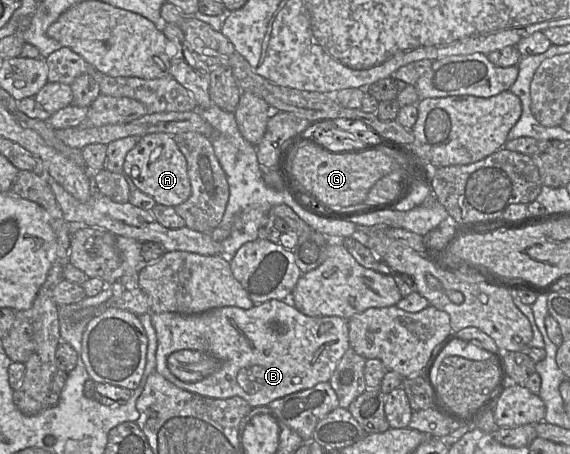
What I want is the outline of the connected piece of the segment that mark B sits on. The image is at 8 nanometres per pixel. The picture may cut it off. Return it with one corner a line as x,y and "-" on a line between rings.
269,300
256,304
252,308
242,309
226,306
204,311
197,315
182,315
177,313
152,313
151,320
157,336
156,371
177,387
210,398
225,399
241,397
251,407
268,405
275,399
289,394
309,389
321,382
329,382
338,362
350,348
348,338
348,320
338,316
311,317
301,313
289,300

